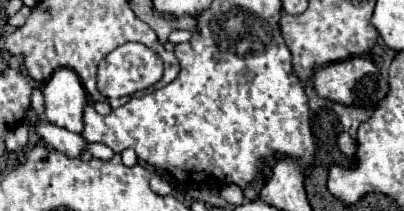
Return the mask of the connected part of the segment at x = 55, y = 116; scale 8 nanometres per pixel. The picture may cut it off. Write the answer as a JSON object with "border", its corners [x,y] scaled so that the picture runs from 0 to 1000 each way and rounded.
{"border":[[[141,322],[131,360],[106,398],[111,455],[111,569],[171,626],[200,635],[205,512],[215,493],[210,417],[196,360],[176,322]]]}

